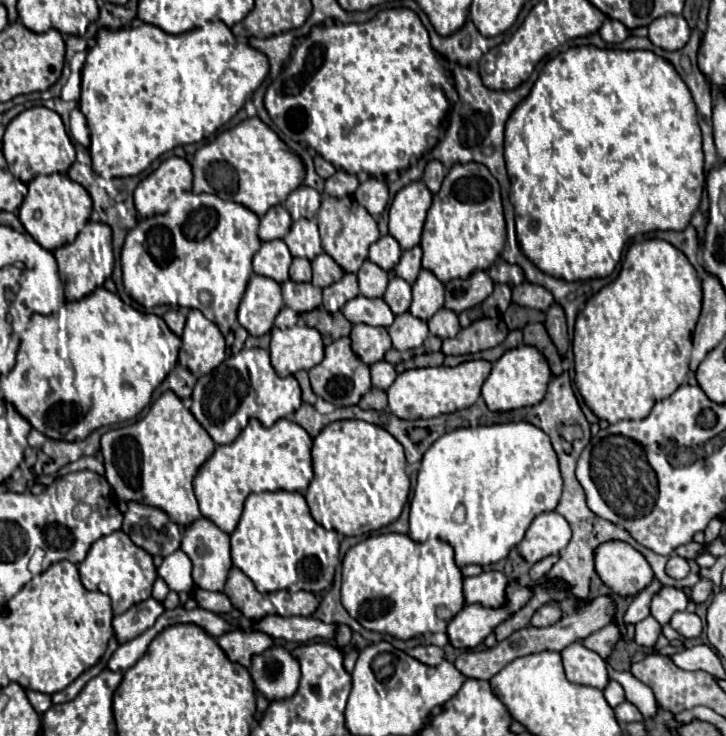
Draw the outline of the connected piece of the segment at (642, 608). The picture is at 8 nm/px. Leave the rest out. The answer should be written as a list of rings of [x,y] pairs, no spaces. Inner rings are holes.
[[[654,581],[652,585],[650,585],[650,589],[646,589],[644,593],[640,593],[634,601],[628,607],[624,617],[623,622],[625,624],[636,624],[642,619],[645,619],[650,615],[650,603],[652,599],[652,595],[658,592],[658,589],[662,587],[662,583],[660,581]]]

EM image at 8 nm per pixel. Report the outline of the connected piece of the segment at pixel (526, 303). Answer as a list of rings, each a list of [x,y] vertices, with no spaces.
[[[526,281],[526,283],[522,283],[522,285],[512,289],[512,301],[516,305],[520,305],[520,307],[530,307],[530,309],[546,311],[554,303],[554,297],[544,287],[532,285],[532,283]]]

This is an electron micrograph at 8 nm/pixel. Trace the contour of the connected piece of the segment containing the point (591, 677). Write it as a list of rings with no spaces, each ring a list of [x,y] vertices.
[[[580,641],[568,645],[562,653],[566,677],[572,683],[604,689],[610,681],[606,661],[592,649],[586,649]]]

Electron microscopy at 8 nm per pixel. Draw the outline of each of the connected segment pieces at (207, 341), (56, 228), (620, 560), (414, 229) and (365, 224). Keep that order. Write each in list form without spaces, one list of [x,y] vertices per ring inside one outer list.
[[[192,309],[186,317],[182,333],[180,363],[194,375],[206,375],[216,369],[226,357],[226,343],[220,329],[200,311]]]
[[[52,173],[40,175],[28,183],[28,195],[18,211],[18,217],[28,235],[38,241],[44,249],[54,251],[62,245],[68,245],[76,239],[80,229],[88,223],[92,213],[92,199],[82,185],[76,185],[68,175]]]
[[[608,541],[596,549],[596,573],[620,597],[638,595],[654,579],[644,555],[622,541]]]
[[[414,181],[396,193],[390,207],[390,235],[404,251],[420,243],[430,205],[432,193],[428,193],[428,187],[422,181]]]
[[[324,195],[316,223],[322,237],[322,249],[342,267],[344,273],[356,273],[362,267],[362,263],[368,259],[370,245],[376,243],[380,237],[378,223],[362,205],[356,205],[354,197],[336,199]]]

